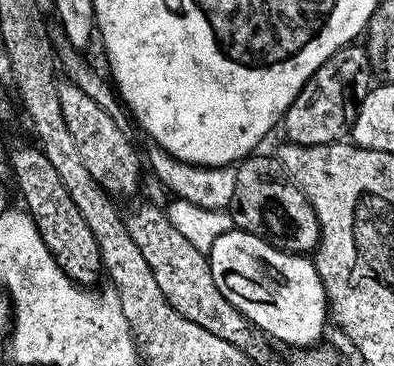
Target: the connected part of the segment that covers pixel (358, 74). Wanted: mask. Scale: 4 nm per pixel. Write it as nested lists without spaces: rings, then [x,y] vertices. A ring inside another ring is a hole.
[[[363,44],[344,45],[334,51],[334,55],[304,81],[304,86],[296,90],[294,103],[290,103],[282,118],[282,130],[288,136],[285,138],[294,145],[332,145],[345,140],[356,120],[358,102],[373,84],[372,77],[374,66]]]

